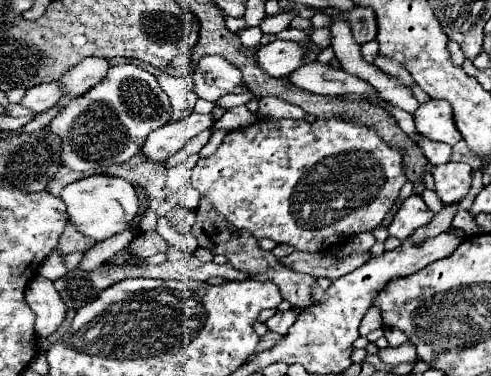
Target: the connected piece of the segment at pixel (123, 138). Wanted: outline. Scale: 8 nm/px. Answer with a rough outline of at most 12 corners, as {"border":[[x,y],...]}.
{"border":[[123,64],[51,122],[63,166],[135,156],[171,120],[147,70]]}

